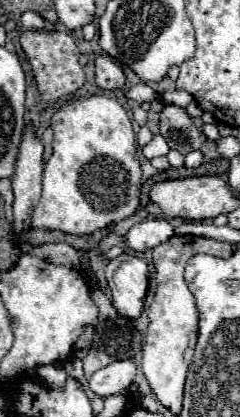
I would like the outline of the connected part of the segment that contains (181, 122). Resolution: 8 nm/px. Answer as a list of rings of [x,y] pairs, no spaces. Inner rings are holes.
[[[166,104],[160,114],[160,134],[166,138],[170,148],[188,154],[198,150],[206,136],[198,128],[198,124],[186,114],[184,108]]]

